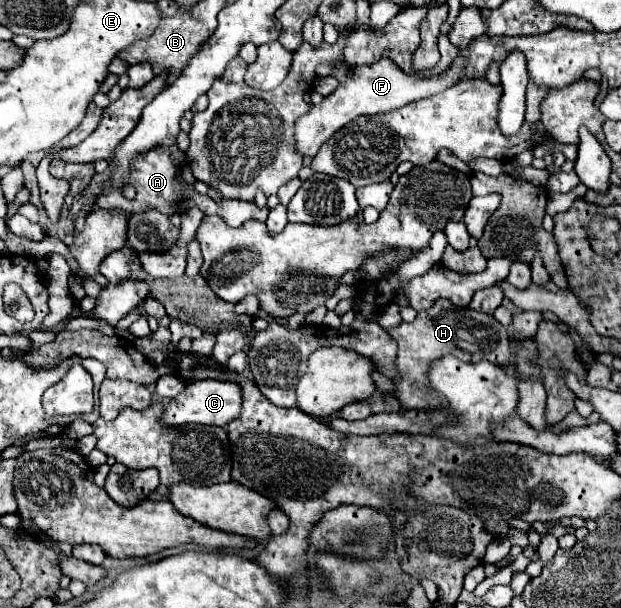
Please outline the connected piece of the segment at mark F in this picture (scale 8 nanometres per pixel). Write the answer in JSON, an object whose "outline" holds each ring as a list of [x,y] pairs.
{"outline":[[[457,56],[447,72],[443,72],[439,76],[429,76],[429,78],[421,76],[421,74],[407,74],[389,58],[381,58],[379,62],[369,64],[369,66],[353,68],[347,74],[347,80],[343,84],[339,84],[339,88],[333,94],[325,96],[321,104],[311,106],[311,110],[297,120],[297,124],[295,124],[297,150],[303,156],[315,156],[319,152],[321,144],[325,144],[339,128],[343,128],[357,116],[383,114],[383,112],[407,106],[411,102],[429,98],[433,94],[439,94],[439,92],[451,88],[453,84],[457,84],[461,80],[463,64],[465,64],[465,58]]]}

